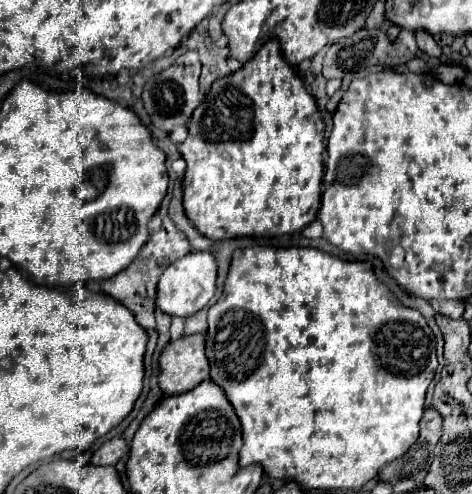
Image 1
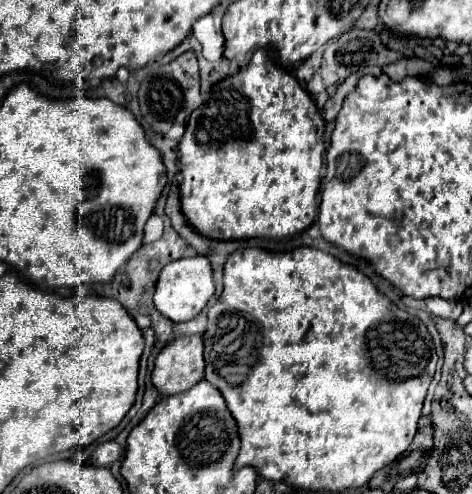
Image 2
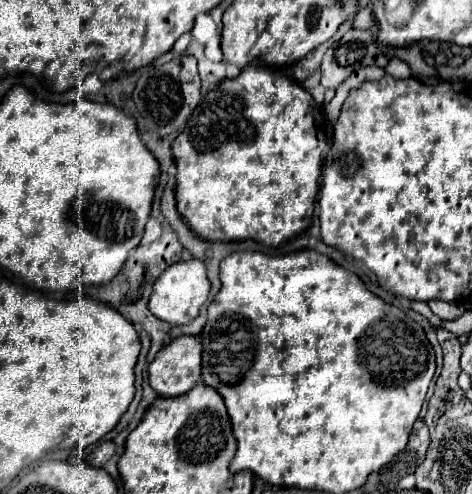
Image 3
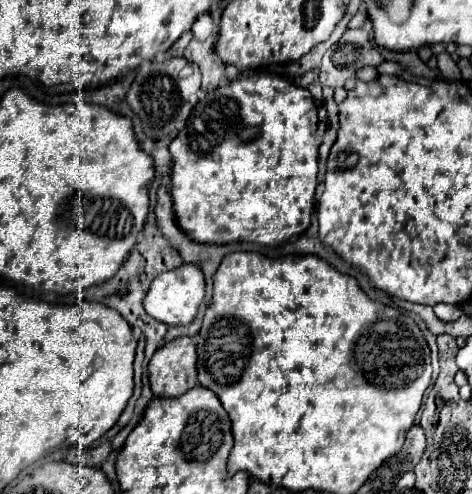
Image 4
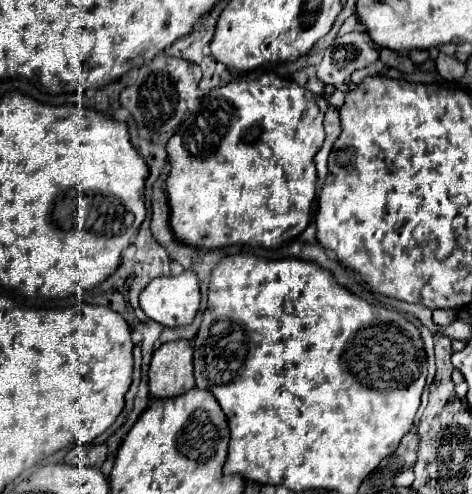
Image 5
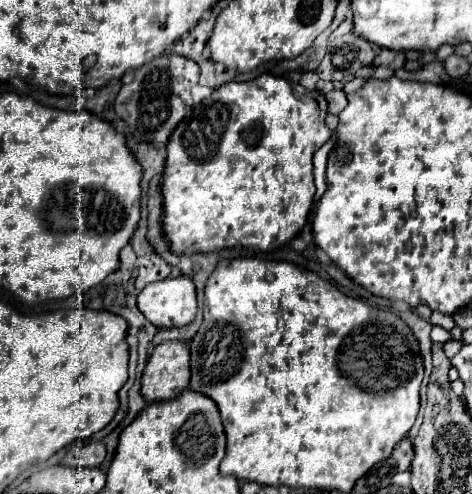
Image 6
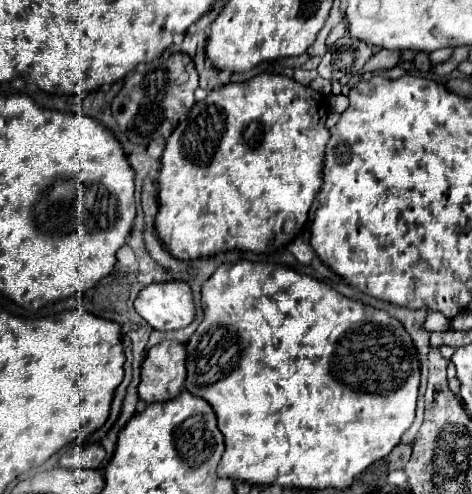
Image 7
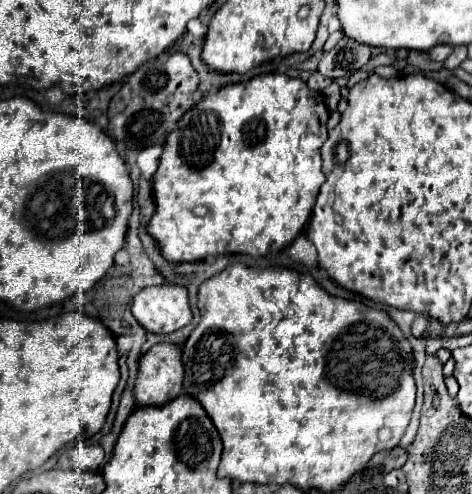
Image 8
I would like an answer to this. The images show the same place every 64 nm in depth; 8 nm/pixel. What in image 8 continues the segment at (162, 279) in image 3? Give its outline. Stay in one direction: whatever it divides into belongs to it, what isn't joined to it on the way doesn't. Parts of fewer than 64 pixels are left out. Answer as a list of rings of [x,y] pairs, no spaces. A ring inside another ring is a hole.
[[[162,284],[140,290],[132,302],[132,316],[152,334],[170,334],[192,320],[184,286]]]

